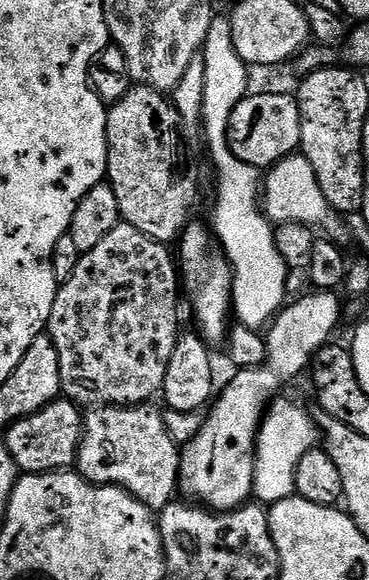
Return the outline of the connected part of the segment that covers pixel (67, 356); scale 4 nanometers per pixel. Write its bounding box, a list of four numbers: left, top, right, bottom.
[46,221,181,408]

